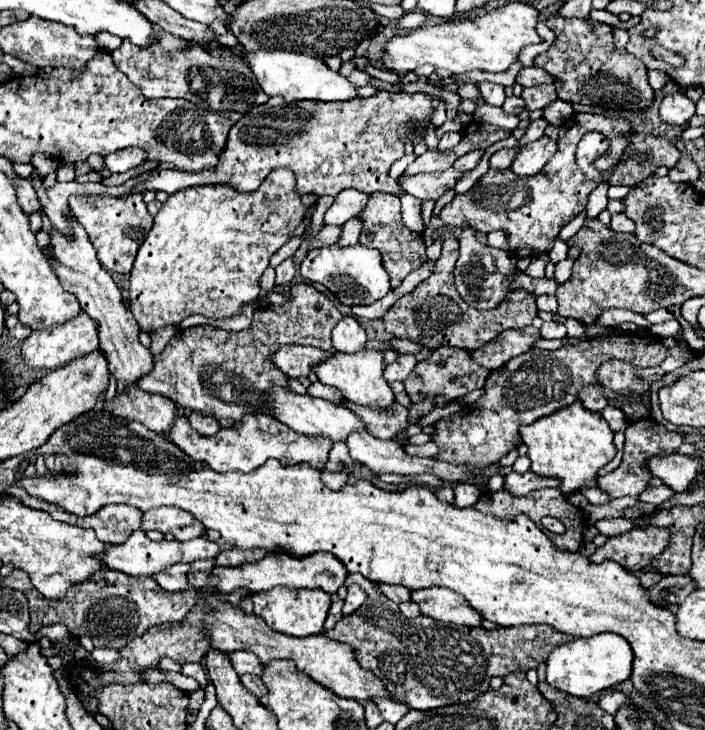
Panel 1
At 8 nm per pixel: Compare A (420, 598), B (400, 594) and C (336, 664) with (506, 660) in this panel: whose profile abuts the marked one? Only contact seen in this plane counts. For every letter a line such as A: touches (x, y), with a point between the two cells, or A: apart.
A: touches (456, 623)
B: touches (385, 595)
C: touches (357, 662)

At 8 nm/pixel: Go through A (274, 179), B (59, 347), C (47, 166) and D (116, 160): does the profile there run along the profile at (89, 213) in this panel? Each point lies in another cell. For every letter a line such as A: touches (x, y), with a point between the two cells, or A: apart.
A: touches (141, 244)
B: apart
C: apart
D: apart

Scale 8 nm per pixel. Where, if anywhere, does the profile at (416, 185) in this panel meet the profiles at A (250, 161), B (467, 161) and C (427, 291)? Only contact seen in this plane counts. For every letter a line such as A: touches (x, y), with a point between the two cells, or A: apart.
A: touches (407, 193)
B: touches (457, 169)
C: apart

